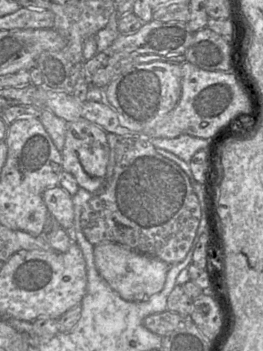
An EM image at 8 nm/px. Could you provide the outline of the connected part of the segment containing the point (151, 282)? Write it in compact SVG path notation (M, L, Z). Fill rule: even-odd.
M114 243L95 245L93 256L99 275L114 292L126 301L146 300L164 288L169 265L158 258L135 252Z

